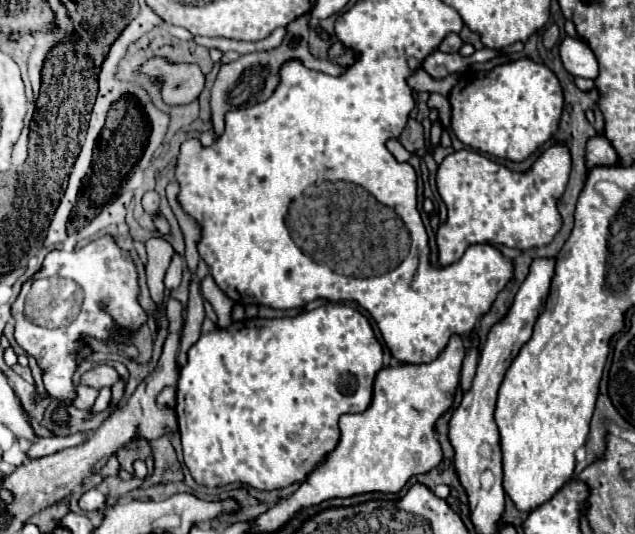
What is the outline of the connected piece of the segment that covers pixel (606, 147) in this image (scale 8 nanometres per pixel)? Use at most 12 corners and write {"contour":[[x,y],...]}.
{"contour":[[595,134],[585,146],[587,172],[619,164],[611,140]]}

